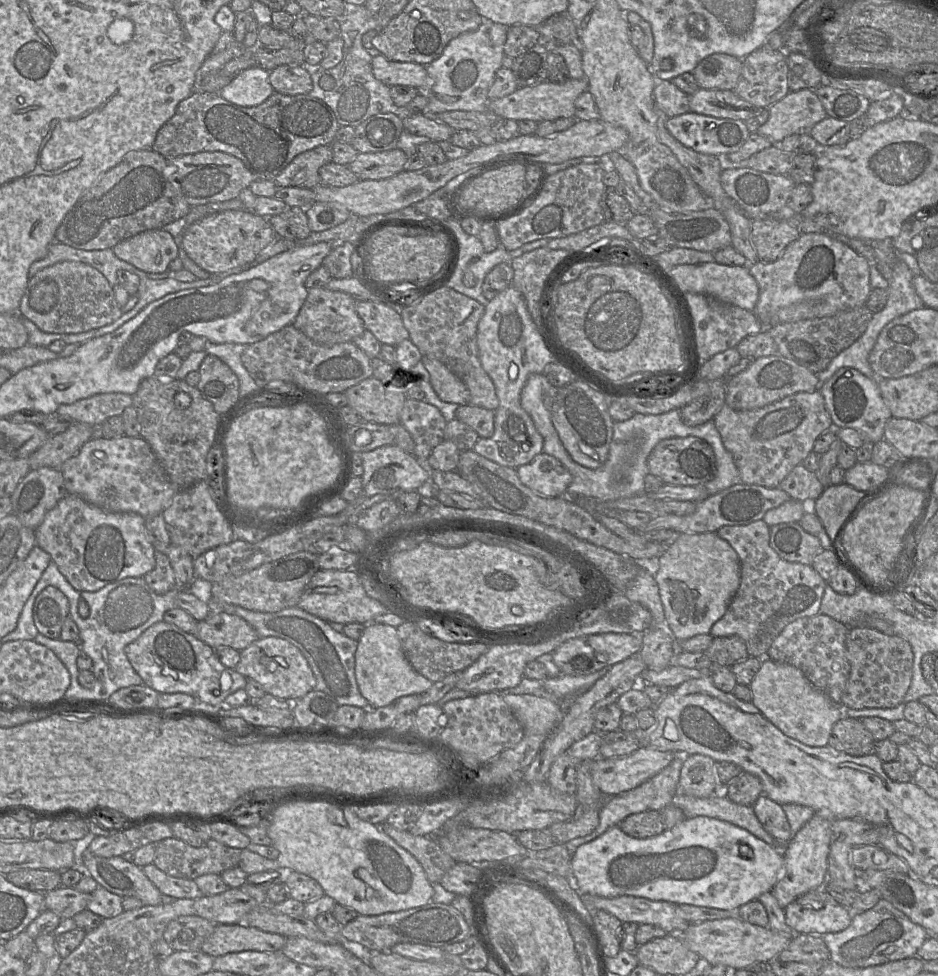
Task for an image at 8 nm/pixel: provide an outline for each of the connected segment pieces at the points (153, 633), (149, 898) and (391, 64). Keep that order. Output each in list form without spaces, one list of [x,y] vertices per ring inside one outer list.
[[[164,620],[146,629],[136,640],[125,647],[125,654],[142,678],[144,685],[163,693],[185,693],[198,702],[223,707],[226,697],[247,684],[245,676],[225,667],[214,650],[189,634]]]
[[[85,851],[82,870],[100,886],[120,897],[135,897],[149,906],[159,905],[166,900],[141,867],[121,856],[104,858]]]
[[[382,54],[372,58],[374,77],[383,84],[412,86],[419,93],[425,93],[433,84],[426,71],[426,66],[413,62],[397,62],[384,57]]]

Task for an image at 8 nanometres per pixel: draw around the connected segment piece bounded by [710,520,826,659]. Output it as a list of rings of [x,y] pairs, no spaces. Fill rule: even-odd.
[[[763,520],[747,525],[723,526],[716,533],[737,552],[741,564],[741,579],[739,588],[726,613],[714,623],[710,634],[714,638],[739,636],[744,640],[749,656],[764,659],[773,641],[788,624],[799,618],[819,614],[826,581],[811,565],[782,559],[770,546],[770,527]]]

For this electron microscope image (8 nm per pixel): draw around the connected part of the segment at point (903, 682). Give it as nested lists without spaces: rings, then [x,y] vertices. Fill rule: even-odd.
[[[850,628],[846,648],[850,674],[842,694],[844,709],[894,708],[905,697],[912,681],[913,650],[902,637],[887,635],[871,628]]]

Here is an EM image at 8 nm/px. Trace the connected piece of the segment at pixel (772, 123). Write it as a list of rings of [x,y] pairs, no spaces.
[[[815,89],[790,91],[785,97],[771,105],[768,120],[757,133],[767,137],[773,144],[792,134],[808,133],[828,115]]]

